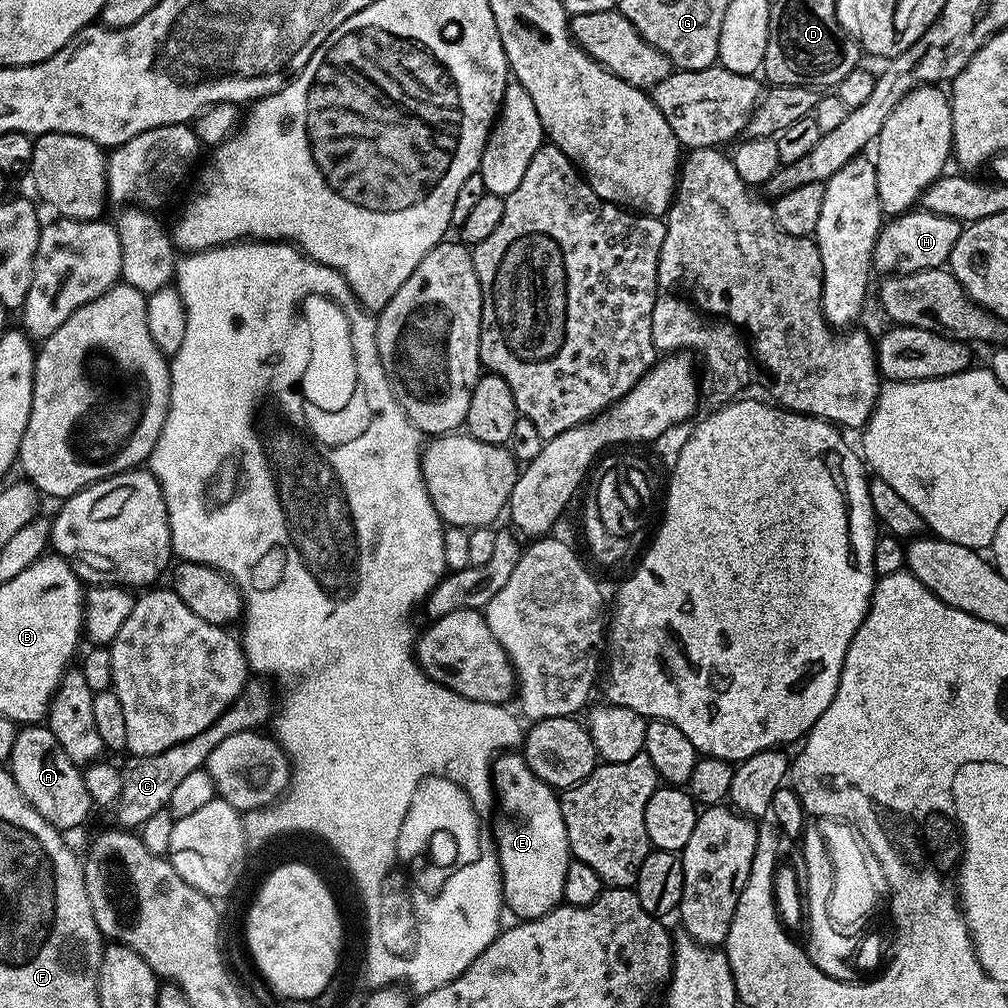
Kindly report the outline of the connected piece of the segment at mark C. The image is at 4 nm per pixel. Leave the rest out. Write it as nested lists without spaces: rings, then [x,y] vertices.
[[[252,678],[245,683],[244,689],[234,698],[234,702],[210,725],[202,734],[194,734],[194,738],[186,738],[186,742],[178,742],[162,754],[149,756],[127,757],[128,761],[122,764],[120,777],[122,778],[122,794],[116,799],[115,823],[125,830],[139,829],[146,818],[165,811],[171,802],[171,794],[182,785],[183,779],[194,771],[203,769],[208,763],[210,750],[222,742],[230,734],[239,732],[254,732],[263,729],[274,715],[274,700],[272,704],[272,688],[267,679]]]

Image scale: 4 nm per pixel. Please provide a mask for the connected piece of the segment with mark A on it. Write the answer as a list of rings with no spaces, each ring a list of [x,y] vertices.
[[[24,726],[17,731],[6,767],[11,772],[22,798],[50,822],[50,826],[67,830],[76,828],[94,811],[81,765],[66,758],[66,750],[58,746],[58,738],[46,726]]]

